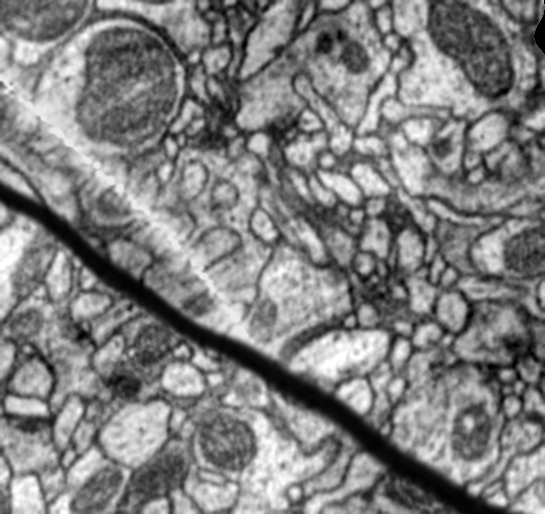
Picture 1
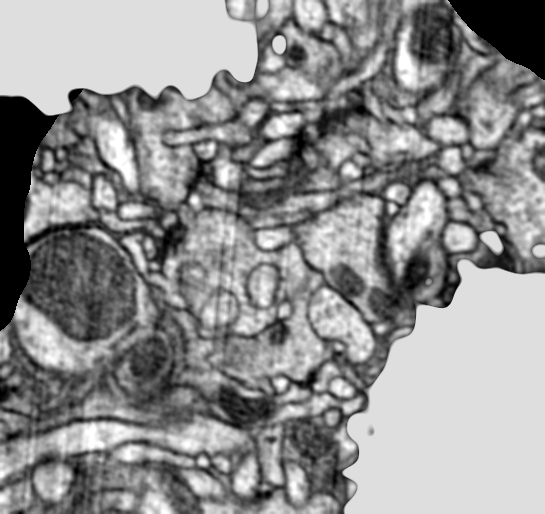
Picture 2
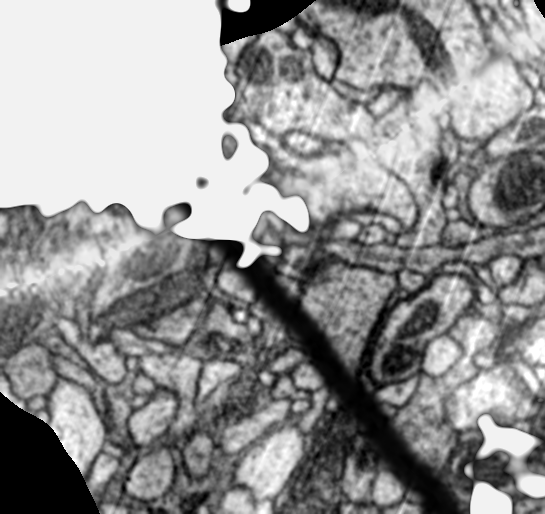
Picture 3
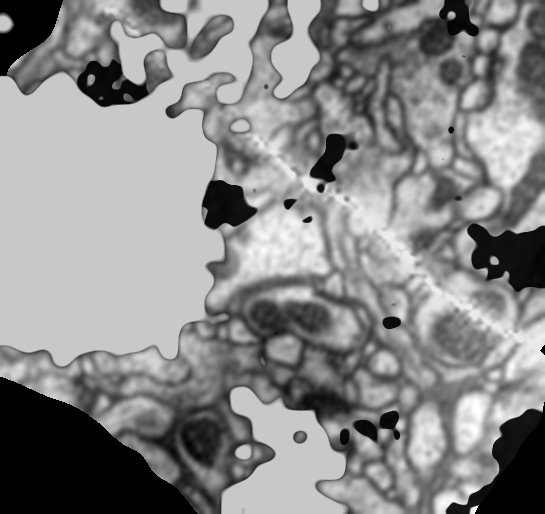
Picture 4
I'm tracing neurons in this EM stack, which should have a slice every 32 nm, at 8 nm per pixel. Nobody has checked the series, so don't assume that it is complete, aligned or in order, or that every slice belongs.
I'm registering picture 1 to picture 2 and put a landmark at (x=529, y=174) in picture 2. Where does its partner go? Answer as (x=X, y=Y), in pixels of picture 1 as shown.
(x=451, y=418)

